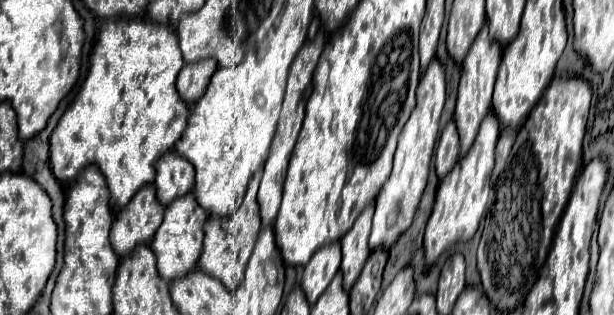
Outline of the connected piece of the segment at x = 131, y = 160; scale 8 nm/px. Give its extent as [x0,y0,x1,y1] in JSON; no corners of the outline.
[51,17,189,207]

